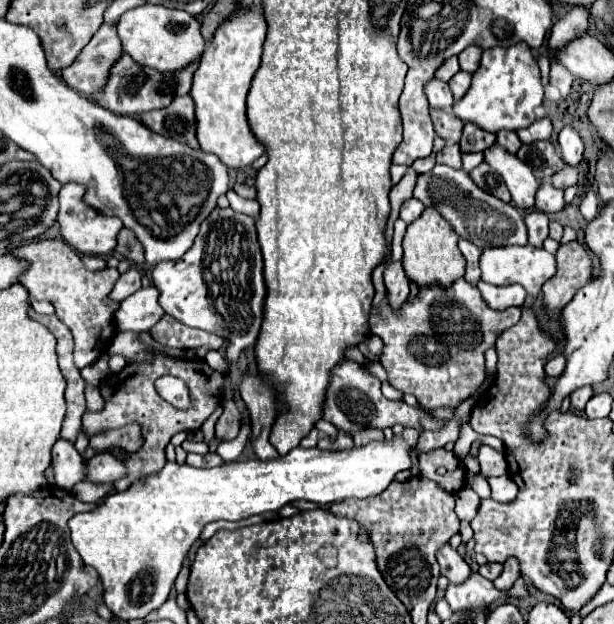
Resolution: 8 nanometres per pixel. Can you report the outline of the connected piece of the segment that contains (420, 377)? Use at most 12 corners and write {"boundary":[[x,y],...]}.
{"boundary":[[465,282],[371,314],[389,384],[425,410],[485,380],[521,310]]}

